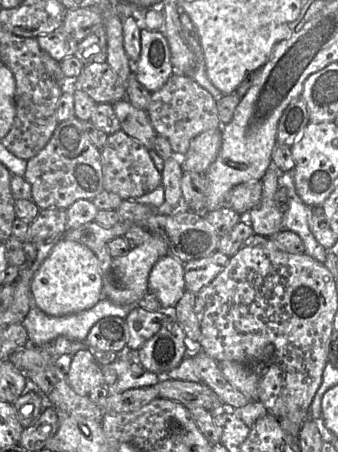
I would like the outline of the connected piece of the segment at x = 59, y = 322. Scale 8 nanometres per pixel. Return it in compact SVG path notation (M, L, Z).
M103 297L94 307L74 314L54 317L33 305L22 322L28 341L35 346L45 346L58 337L66 337L74 343L83 343L90 330L106 317L125 319L134 305L117 305Z

